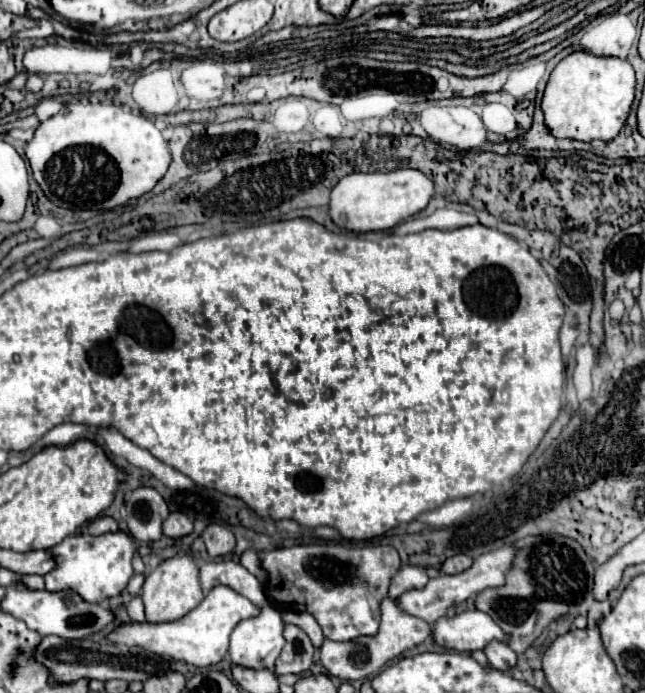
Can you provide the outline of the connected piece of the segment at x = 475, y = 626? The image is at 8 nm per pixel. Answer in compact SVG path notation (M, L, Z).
M463 611L455 617L443 617L433 627L433 639L437 645L471 653L485 649L491 641L509 641L509 635L483 611Z

